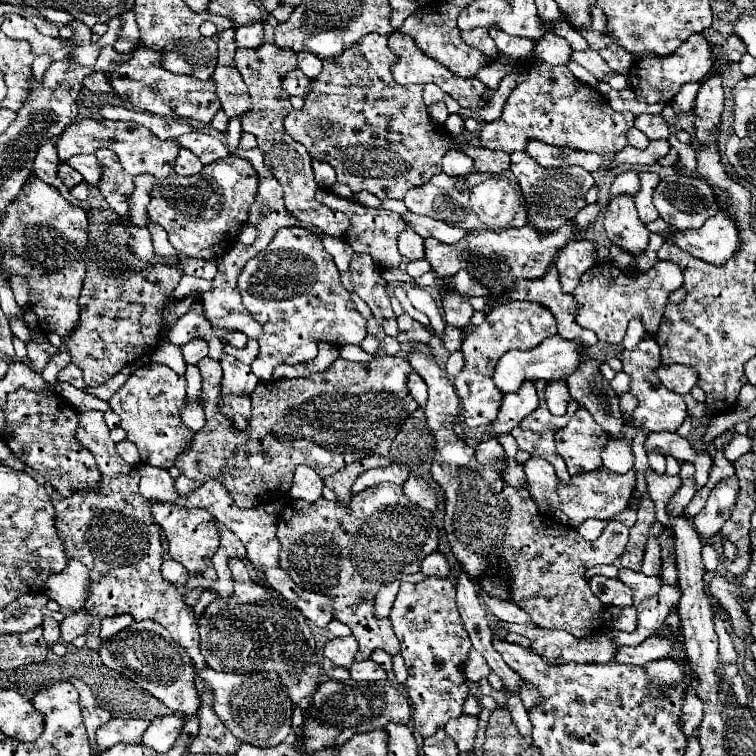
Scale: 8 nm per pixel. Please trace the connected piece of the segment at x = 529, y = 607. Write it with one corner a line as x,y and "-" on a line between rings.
409,350
407,358
409,358
413,370
425,380
425,384
429,388
425,418
427,418
429,430
435,436
435,456
433,456
433,466
431,466
431,478
433,478
437,490
441,490
445,496
447,540
451,544
455,558
459,560
459,564
467,572
467,576
471,580
481,580
491,566
497,566
505,574
509,574
511,600
519,608
523,608
537,626
567,630
575,638
585,638
585,636
601,633
605,627
603,604
591,592
591,588
585,580
585,570
595,564
613,564
625,552
629,528
617,520
609,520
607,526
603,528
601,536
591,542
591,540
581,538
575,528
569,528
567,524
561,524
555,518
541,516
533,496
529,494
529,484
515,488
515,486
509,486
507,482
503,482
497,468
477,464
473,460
473,448
467,446
465,440
453,432
453,424
461,412
461,400
459,400
457,390
451,384
447,372
441,370
437,366
437,362
433,362
431,358
421,356
421,352

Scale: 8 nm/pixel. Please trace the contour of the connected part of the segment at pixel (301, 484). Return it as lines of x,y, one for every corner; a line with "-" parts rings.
297,466
291,486
291,498
301,498
307,502
315,502
321,496
323,478
315,474
309,466

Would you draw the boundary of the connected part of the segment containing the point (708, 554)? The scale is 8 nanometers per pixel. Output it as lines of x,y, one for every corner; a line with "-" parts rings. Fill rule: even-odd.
711,542
703,544
703,564
707,570
715,570
719,564
719,554

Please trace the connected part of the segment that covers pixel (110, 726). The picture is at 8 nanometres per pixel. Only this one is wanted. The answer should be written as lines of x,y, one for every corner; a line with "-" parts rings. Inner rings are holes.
111,718
95,732
95,744
99,752
113,748
115,744
141,744
141,736
149,726
147,720
125,720

